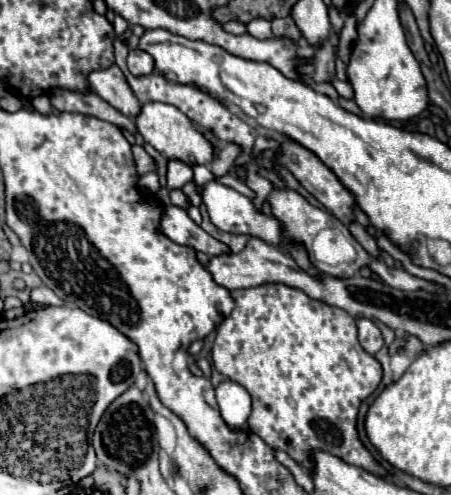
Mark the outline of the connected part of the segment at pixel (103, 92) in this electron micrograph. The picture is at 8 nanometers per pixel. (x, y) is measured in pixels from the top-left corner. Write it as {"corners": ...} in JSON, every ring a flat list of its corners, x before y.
{"corners":[[115,64,103,70,89,72,87,82,95,94,99,94,105,102,109,102,121,114,137,116,137,108,141,108,139,100,133,96,127,80,123,78,123,72]]}

